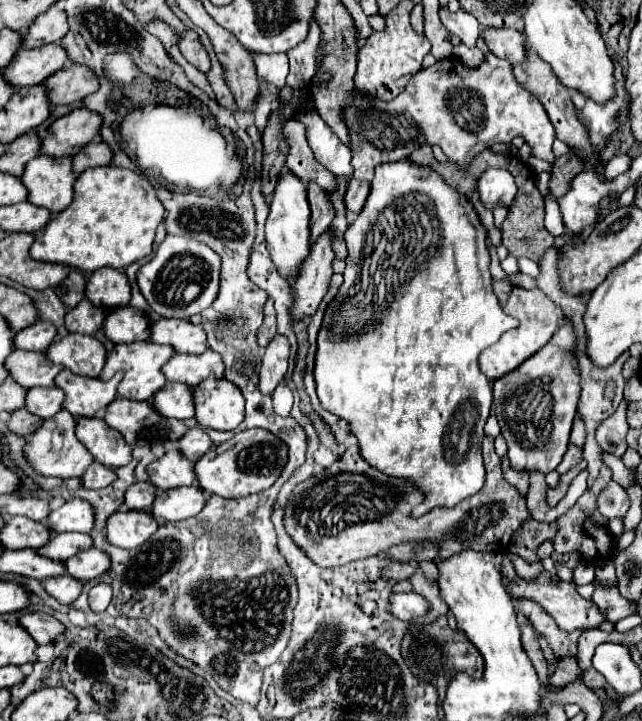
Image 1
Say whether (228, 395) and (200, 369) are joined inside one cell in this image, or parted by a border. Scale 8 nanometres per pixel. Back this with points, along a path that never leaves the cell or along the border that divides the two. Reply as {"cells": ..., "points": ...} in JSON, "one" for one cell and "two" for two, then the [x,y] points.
{"cells":"two","points":[[191,389],[193,387],[196,387],[199,383],[202,383],[205,379],[224,378]]}

